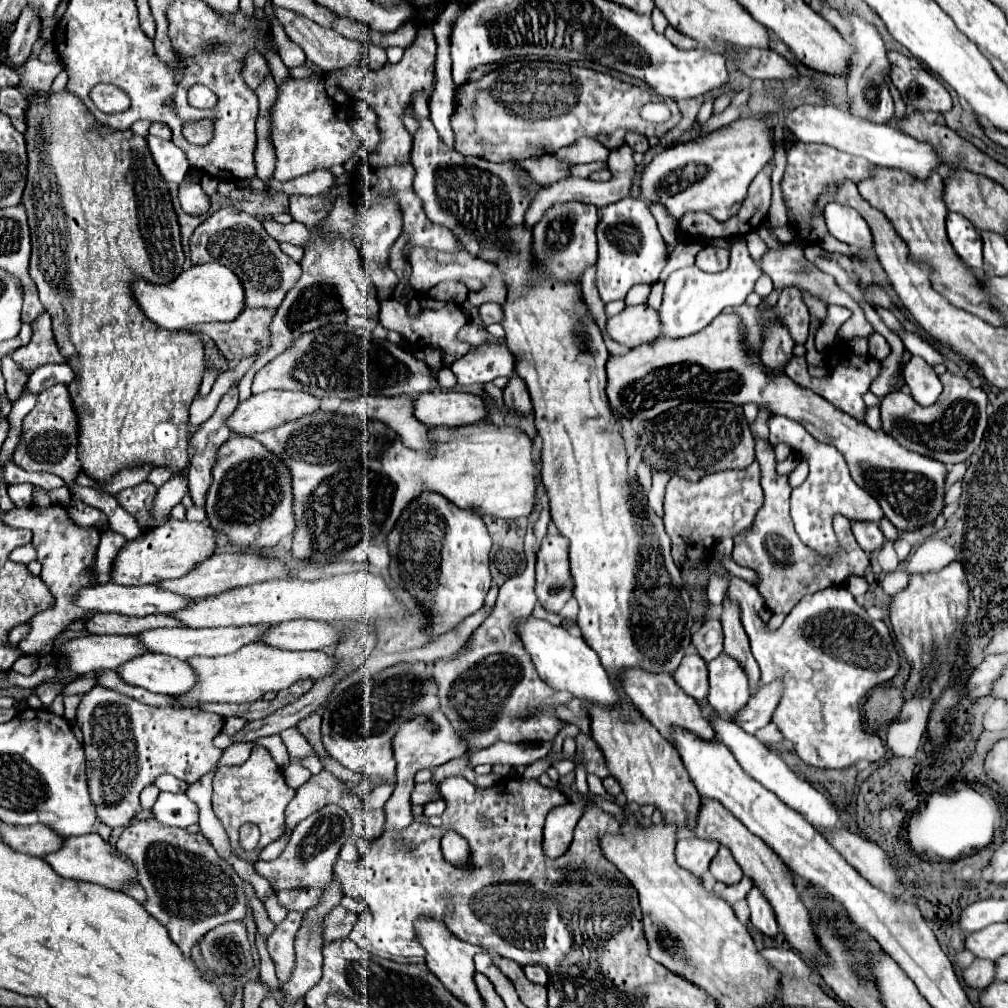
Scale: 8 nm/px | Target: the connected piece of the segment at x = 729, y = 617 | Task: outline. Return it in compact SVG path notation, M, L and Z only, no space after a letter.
M724 596L722 606L724 606L724 610L722 610L720 622L722 622L722 630L724 630L724 652L728 656L732 656L734 660L742 662L742 668L750 680L750 690L756 692L760 686L760 670L758 670L758 664L750 652L748 636L744 632L742 622L740 622L740 608L728 596Z

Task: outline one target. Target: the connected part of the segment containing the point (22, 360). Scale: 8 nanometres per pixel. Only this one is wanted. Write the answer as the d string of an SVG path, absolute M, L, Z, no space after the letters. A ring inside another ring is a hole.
M42 312L32 322L32 328L34 328L34 336L32 336L30 344L12 352L14 362L22 366L28 374L44 364L64 364L66 358L60 354L60 350L56 346L50 314Z

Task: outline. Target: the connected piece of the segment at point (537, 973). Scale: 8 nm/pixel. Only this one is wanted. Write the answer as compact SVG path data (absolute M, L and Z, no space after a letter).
M526 966L524 972L526 972L526 976L528 976L532 982L546 986L548 976L546 976L546 970L544 970L544 968L540 968L540 966Z

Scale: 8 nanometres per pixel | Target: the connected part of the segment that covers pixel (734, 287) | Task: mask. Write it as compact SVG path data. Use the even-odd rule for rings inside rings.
M736 242L730 248L730 266L718 274L706 274L696 266L688 266L676 270L666 280L664 288L664 302L660 306L660 320L662 320L662 336L682 338L700 332L706 328L722 310L736 308L746 302L746 296L754 290L756 280L764 272L756 266L750 258L748 248L744 242Z

